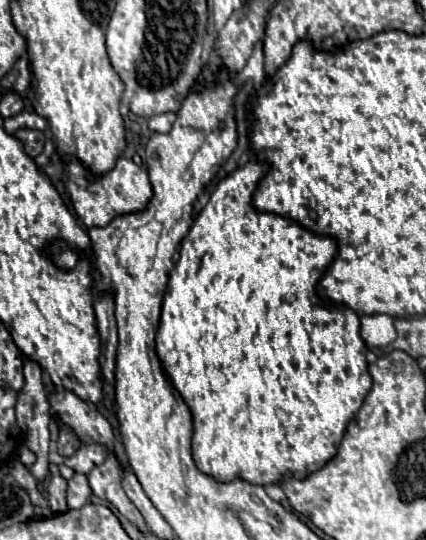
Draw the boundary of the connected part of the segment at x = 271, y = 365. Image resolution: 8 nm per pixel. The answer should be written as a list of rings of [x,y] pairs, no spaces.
[[[249,160],[241,168],[233,170],[223,182],[217,184],[215,192],[211,194],[209,202],[203,206],[199,216],[195,218],[189,234],[181,240],[179,260],[175,262],[173,270],[169,272],[167,294],[163,300],[161,324],[157,330],[157,354],[159,360],[173,382],[173,386],[183,396],[185,404],[191,408],[193,414],[193,460],[197,468],[221,482],[229,482],[233,478],[243,478],[251,484],[277,484],[283,474],[293,474],[297,478],[307,476],[309,472],[319,470],[331,456],[337,454],[337,448],[343,440],[347,424],[353,420],[355,412],[361,408],[363,398],[371,390],[371,376],[367,372],[367,346],[361,338],[361,320],[351,308],[321,308],[321,298],[317,296],[317,284],[325,270],[333,264],[337,254],[337,242],[331,236],[319,236],[303,228],[291,218],[269,214],[255,210],[253,194],[257,190],[259,180],[265,178],[269,170],[267,162]]]

